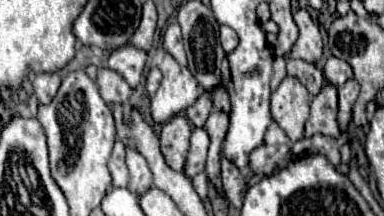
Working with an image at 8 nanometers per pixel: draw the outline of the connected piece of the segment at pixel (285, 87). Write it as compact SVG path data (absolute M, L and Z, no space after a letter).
M286 76L280 82L278 90L274 90L270 96L272 118L292 142L300 140L304 134L304 122L308 120L308 104L310 92L298 78L292 76Z

